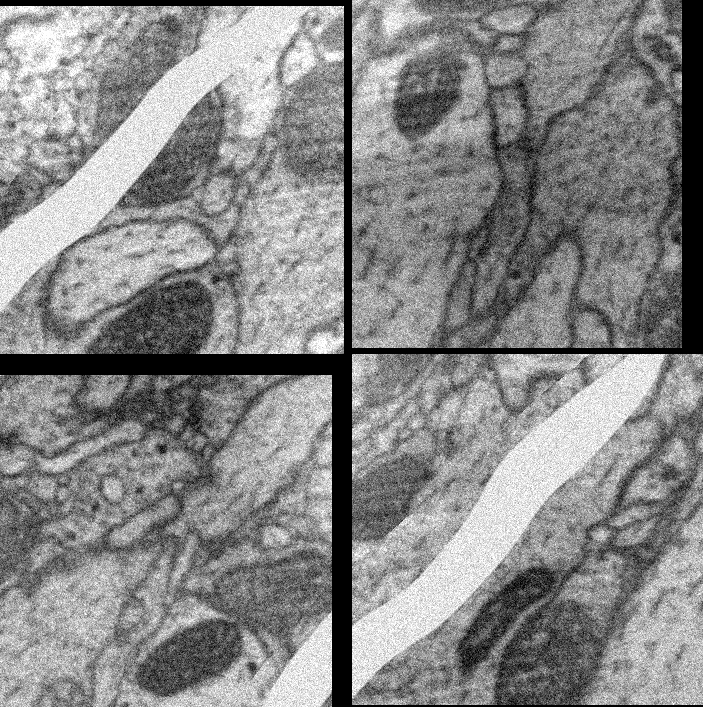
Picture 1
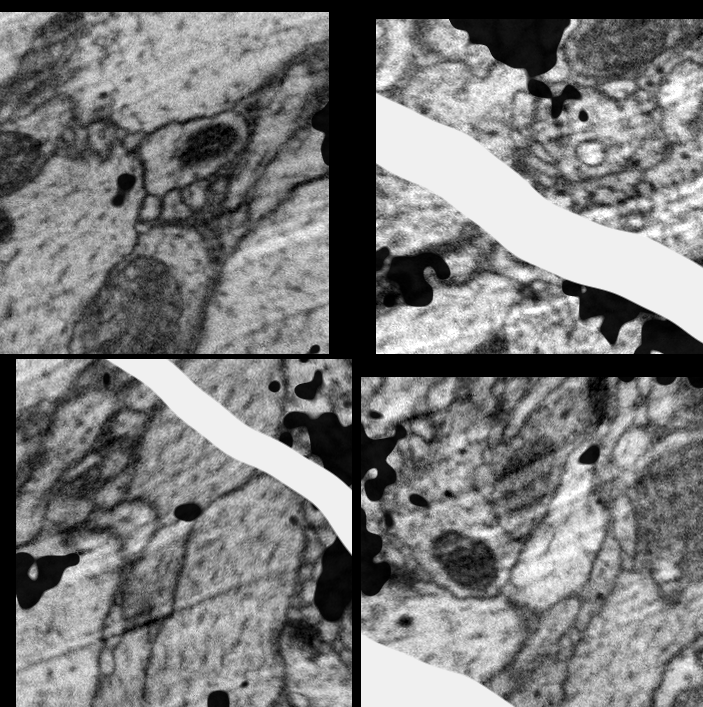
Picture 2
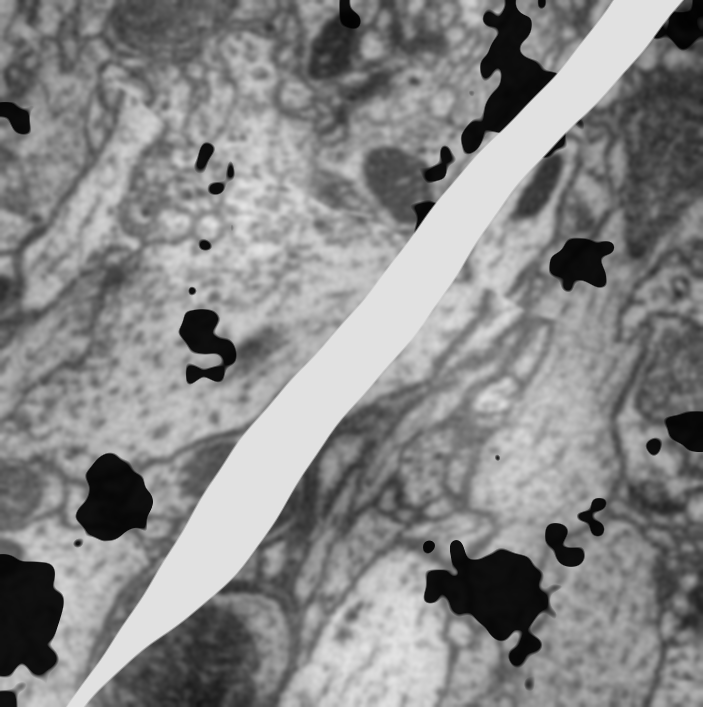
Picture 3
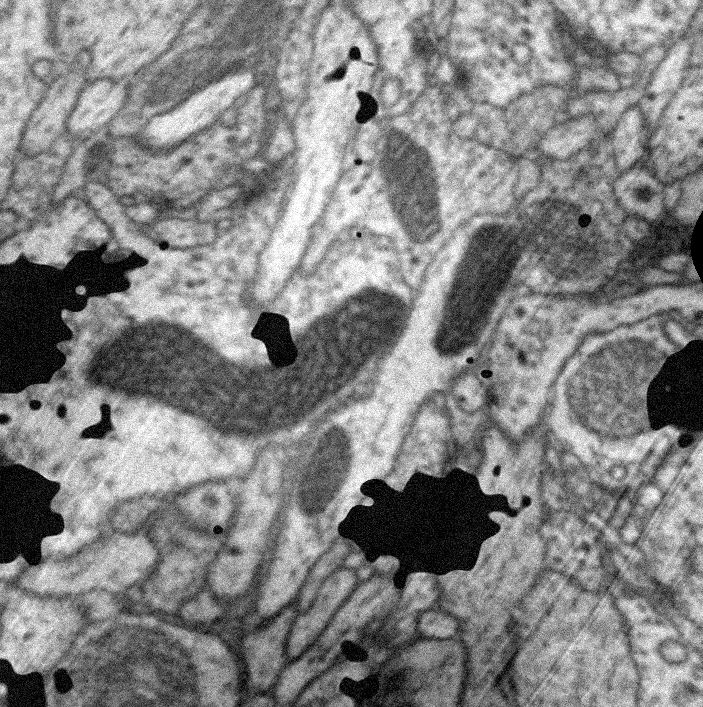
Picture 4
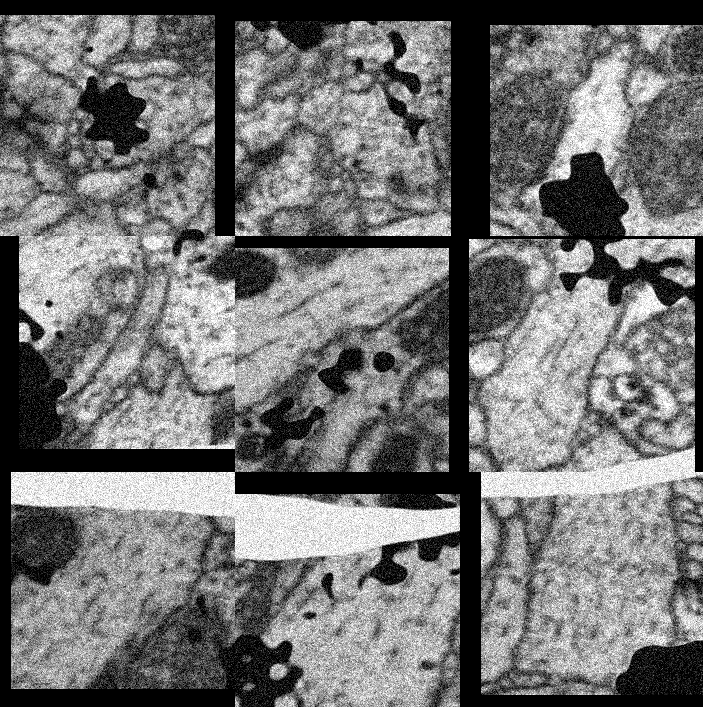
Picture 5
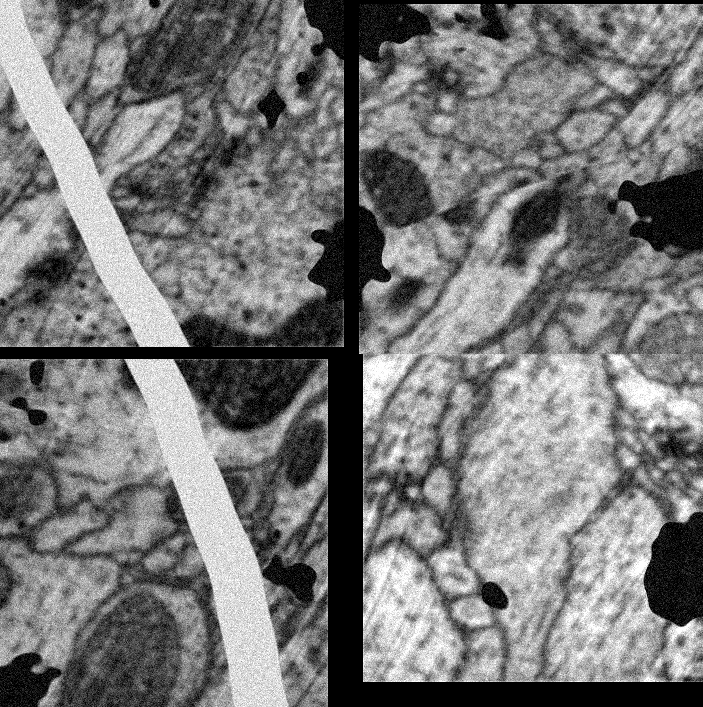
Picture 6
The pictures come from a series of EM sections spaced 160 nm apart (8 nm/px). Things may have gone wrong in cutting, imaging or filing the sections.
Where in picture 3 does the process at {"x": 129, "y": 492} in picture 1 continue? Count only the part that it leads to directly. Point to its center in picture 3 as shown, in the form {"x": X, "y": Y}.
{"x": 169, "y": 88}

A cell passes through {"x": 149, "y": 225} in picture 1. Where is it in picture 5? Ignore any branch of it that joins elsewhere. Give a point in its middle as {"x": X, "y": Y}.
{"x": 237, "y": 279}

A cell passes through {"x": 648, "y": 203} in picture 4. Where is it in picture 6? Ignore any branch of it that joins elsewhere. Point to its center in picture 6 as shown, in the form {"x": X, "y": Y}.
{"x": 679, "y": 160}

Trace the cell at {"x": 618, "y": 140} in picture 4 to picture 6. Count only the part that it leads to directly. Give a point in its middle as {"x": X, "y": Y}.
{"x": 651, "y": 104}

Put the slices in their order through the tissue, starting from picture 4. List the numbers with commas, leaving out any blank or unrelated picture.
4, 6, 3, 2, 5, 1

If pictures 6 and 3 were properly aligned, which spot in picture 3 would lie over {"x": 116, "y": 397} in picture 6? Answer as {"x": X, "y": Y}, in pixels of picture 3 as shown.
{"x": 114, "y": 401}

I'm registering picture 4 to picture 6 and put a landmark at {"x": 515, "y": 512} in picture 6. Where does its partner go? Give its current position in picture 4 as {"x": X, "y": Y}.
{"x": 497, "y": 542}

